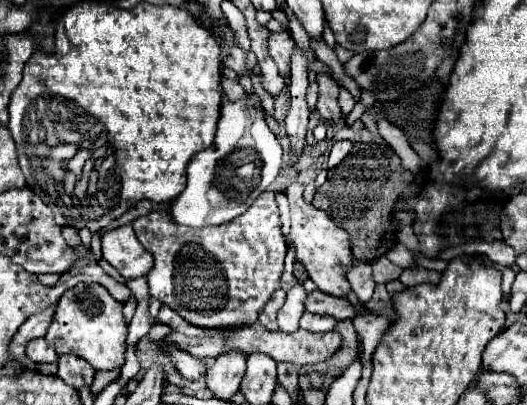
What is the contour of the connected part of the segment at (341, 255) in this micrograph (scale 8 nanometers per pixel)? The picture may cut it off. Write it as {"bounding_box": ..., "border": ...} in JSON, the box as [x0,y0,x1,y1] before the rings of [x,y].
{"bounding_box":[286,182,352,296],"border":[[[298,182],[290,184],[286,190],[286,196],[290,202],[290,218],[292,218],[290,240],[294,244],[296,262],[304,266],[308,278],[318,286],[318,290],[332,296],[346,296],[350,292],[350,284],[344,274],[352,264],[350,238],[342,228],[338,228],[330,220],[330,216],[324,210],[318,210],[312,204],[304,202],[302,192],[304,192],[304,184],[298,184]]]}

